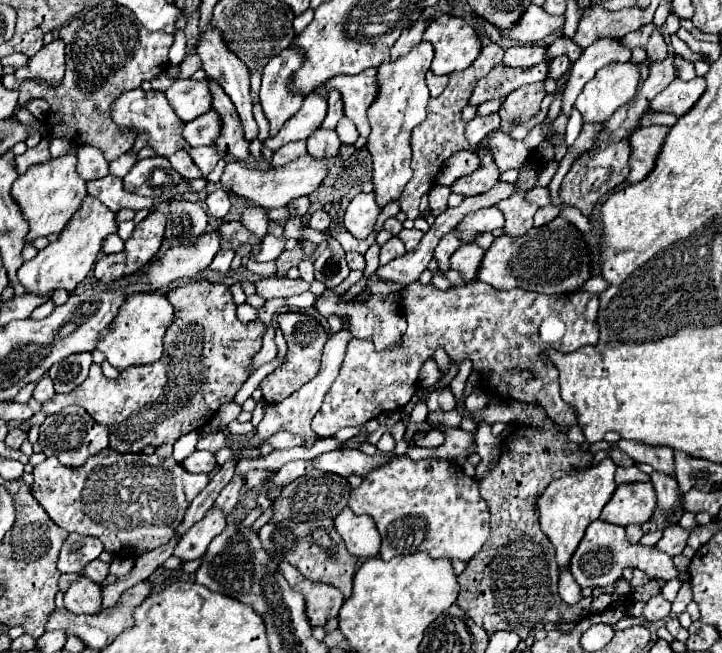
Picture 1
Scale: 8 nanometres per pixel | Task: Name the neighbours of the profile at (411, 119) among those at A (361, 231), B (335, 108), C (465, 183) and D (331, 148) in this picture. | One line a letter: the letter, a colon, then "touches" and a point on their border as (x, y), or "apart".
A: touches (376, 201)
B: apart
C: apart
D: apart

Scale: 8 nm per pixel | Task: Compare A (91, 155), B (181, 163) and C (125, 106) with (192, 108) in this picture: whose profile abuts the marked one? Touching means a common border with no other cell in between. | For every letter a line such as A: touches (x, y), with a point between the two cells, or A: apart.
A: apart
B: apart
C: touches (173, 109)

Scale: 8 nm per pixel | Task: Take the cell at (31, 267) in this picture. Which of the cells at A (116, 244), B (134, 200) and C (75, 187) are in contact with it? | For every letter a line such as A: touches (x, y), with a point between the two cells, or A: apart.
A: touches (106, 238)
B: touches (101, 202)
C: touches (73, 214)

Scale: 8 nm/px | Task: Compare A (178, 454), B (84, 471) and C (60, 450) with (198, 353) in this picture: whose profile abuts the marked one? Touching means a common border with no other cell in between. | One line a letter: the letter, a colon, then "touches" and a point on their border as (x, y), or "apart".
A: touches (186, 434)
B: touches (123, 452)
C: touches (89, 415)

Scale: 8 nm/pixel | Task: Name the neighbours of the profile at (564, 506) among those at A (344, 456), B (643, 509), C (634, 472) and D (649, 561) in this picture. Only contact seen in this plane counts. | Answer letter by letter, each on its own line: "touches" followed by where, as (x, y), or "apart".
A: apart
B: touches (607, 502)
C: touches (614, 475)
D: touches (580, 541)

